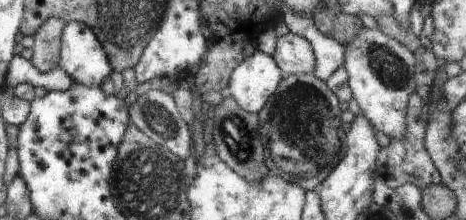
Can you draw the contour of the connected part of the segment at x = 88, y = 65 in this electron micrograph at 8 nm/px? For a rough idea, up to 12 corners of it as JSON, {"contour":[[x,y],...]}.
{"contour":[[66,22],[58,67],[101,86],[109,55],[83,22]]}

